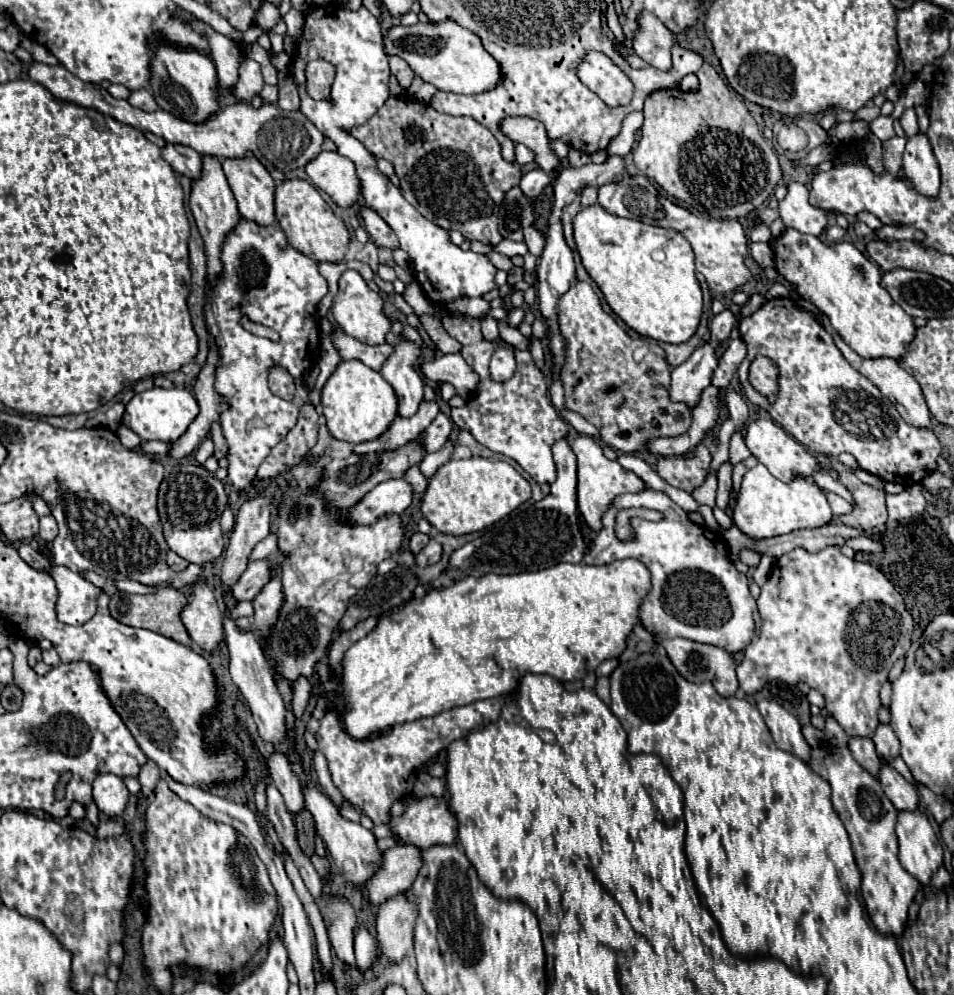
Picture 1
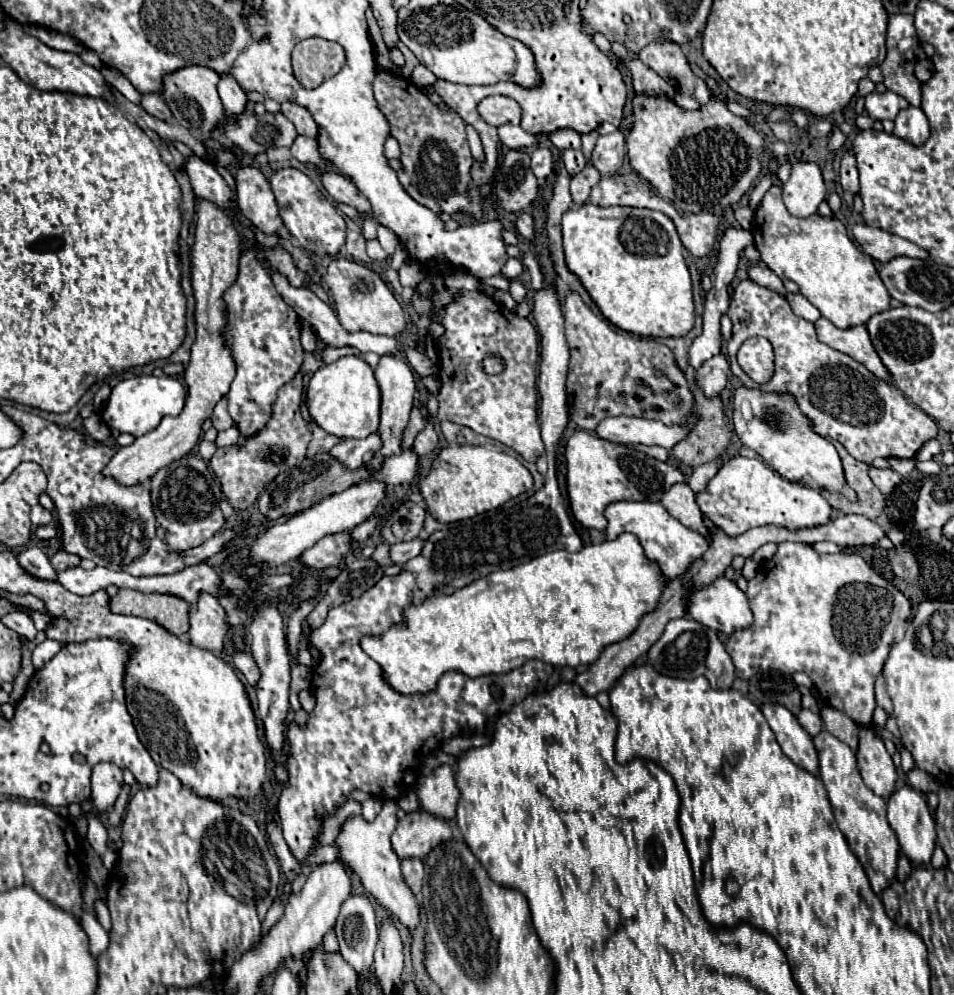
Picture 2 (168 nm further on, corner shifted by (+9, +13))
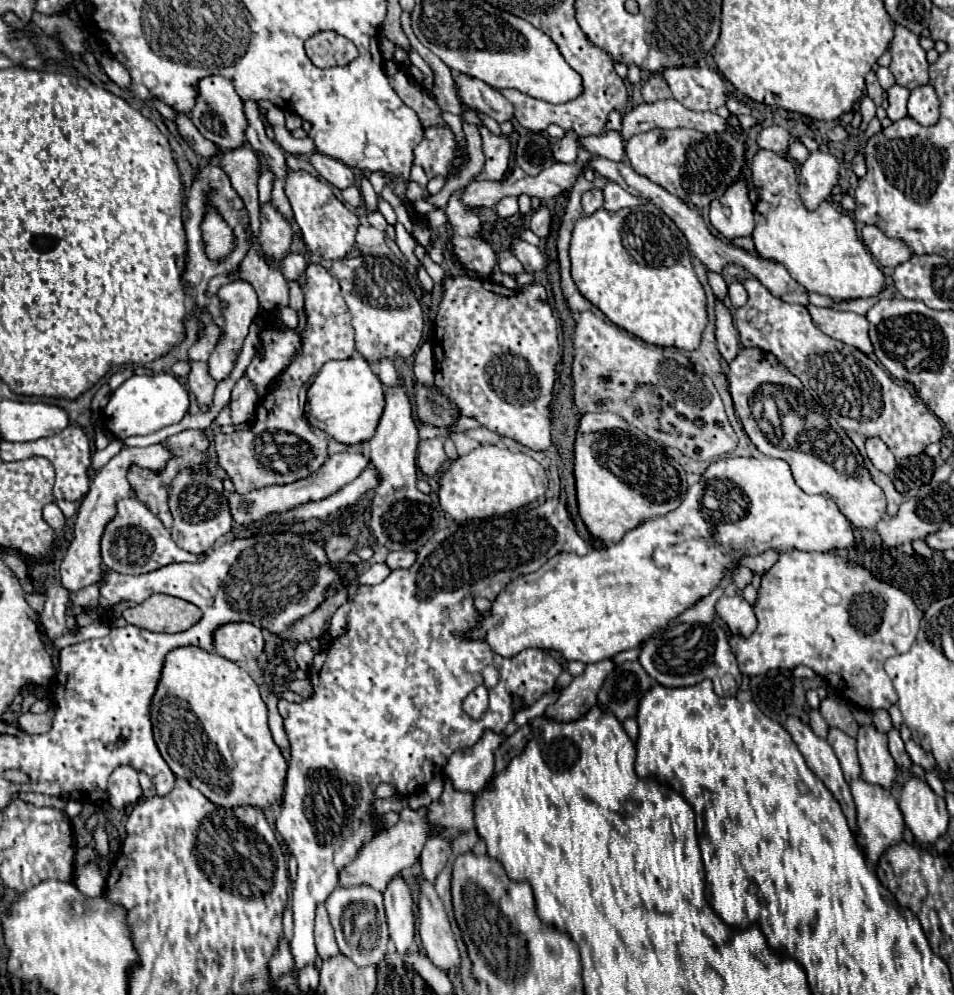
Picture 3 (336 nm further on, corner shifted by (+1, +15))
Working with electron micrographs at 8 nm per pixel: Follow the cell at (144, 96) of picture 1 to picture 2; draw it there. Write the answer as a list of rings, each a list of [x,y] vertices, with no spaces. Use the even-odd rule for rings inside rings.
[[[145,94],[143,96],[143,102],[141,106],[155,118],[163,120],[163,122],[169,122],[171,120],[171,110],[169,106],[165,104],[165,100],[159,96],[159,94]]]

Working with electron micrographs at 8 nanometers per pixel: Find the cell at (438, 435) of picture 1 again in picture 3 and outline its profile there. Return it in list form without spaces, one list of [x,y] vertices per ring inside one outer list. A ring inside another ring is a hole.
[[[431,438],[431,440],[421,440],[419,442],[417,466],[421,468],[423,474],[427,474],[427,476],[439,474],[439,470],[445,462],[447,462],[447,454],[443,450],[443,440],[441,438]]]

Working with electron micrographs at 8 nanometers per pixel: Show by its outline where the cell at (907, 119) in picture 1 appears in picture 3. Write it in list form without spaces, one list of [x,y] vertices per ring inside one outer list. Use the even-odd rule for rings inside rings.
[[[893,84],[889,90],[887,90],[887,100],[889,100],[889,108],[887,108],[887,116],[895,122],[895,120],[901,120],[907,116],[907,100],[909,100],[909,90],[899,86],[899,84]]]

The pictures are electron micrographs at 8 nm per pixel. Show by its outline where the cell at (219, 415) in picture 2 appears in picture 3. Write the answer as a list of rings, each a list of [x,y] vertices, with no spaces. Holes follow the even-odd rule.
[[[241,378],[237,380],[237,384],[231,390],[231,420],[233,424],[241,424],[247,418],[251,418],[255,414],[257,408],[257,394],[253,392],[253,386],[249,384],[249,378]]]

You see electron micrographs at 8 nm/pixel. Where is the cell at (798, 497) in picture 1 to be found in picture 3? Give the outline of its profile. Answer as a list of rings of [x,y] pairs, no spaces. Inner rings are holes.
[[[753,456],[751,458],[725,458],[725,460],[713,462],[703,472],[701,480],[687,490],[687,496],[683,498],[681,506],[677,510],[669,512],[667,516],[647,518],[647,520],[639,522],[639,526],[635,526],[633,530],[625,532],[623,540],[617,542],[617,544],[611,544],[611,546],[601,548],[601,550],[591,550],[585,556],[579,556],[575,552],[561,552],[561,554],[549,558],[539,570],[511,580],[497,594],[497,598],[491,602],[491,608],[487,612],[479,614],[479,620],[467,632],[467,638],[471,638],[471,640],[479,640],[479,638],[481,640],[487,640],[487,644],[491,646],[491,650],[495,654],[503,656],[503,658],[513,658],[521,650],[527,650],[527,648],[539,648],[539,650],[555,650],[555,652],[561,652],[567,662],[579,660],[583,664],[593,664],[593,662],[601,662],[605,658],[613,658],[615,654],[619,654],[623,650],[631,650],[639,642],[643,642],[645,638],[649,638],[653,632],[665,628],[669,624],[669,620],[673,620],[677,614],[681,614],[683,610],[691,608],[697,600],[701,600],[703,596],[707,596],[721,582],[721,578],[725,576],[725,572],[727,570],[733,570],[737,566],[735,560],[741,554],[759,554],[759,552],[765,552],[769,548],[773,548],[777,552],[785,552],[789,548],[801,548],[801,550],[807,550],[807,552],[811,552],[811,550],[815,550],[815,552],[829,552],[833,548],[849,548],[851,544],[853,544],[853,530],[851,530],[851,524],[847,522],[847,518],[841,514],[839,506],[833,500],[825,498],[825,496],[819,496],[819,494],[817,496],[809,496],[809,494],[805,494],[795,484],[789,466],[783,460],[767,458],[767,456],[757,456],[757,458],[753,458]]]

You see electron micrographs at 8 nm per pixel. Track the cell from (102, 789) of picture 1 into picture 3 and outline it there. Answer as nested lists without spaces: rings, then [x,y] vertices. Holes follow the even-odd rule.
[[[117,766],[109,776],[107,784],[107,802],[121,810],[127,804],[135,804],[141,798],[141,786],[137,780],[137,770],[131,766]]]

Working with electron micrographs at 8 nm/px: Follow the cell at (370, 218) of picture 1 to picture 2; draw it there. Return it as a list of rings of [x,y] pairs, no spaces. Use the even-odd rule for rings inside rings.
[[[325,170],[321,174],[321,182],[323,182],[325,190],[333,196],[335,202],[349,204],[349,206],[357,208],[361,214],[371,214],[369,200],[357,190],[357,186],[353,186],[351,178],[345,178],[343,174],[333,172],[333,170]]]

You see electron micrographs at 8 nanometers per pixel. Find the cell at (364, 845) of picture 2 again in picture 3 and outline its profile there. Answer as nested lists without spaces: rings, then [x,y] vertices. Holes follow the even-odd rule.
[[[415,878],[417,884],[417,902],[419,902],[419,926],[421,942],[427,952],[427,958],[441,970],[449,972],[459,966],[459,950],[451,934],[443,904],[433,888],[433,884],[423,878]]]

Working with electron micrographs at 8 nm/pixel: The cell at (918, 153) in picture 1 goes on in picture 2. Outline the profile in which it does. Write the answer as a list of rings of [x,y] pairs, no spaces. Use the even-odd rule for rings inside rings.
[[[915,106],[901,110],[901,114],[897,114],[897,118],[895,118],[893,134],[899,138],[905,138],[917,146],[923,144],[929,138],[929,122],[927,122],[925,112]]]

